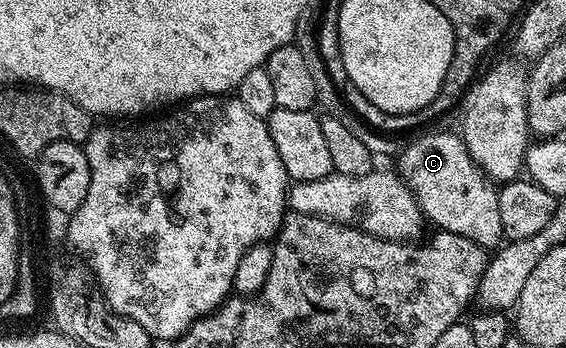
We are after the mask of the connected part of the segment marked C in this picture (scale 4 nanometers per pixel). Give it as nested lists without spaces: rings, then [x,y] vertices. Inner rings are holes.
[[[426,133],[418,137],[398,157],[396,172],[405,180],[406,186],[412,191],[416,203],[422,208],[422,216],[439,230],[452,235],[464,235],[464,239],[472,239],[480,248],[490,251],[503,244],[502,224],[500,223],[500,203],[498,189],[482,172],[482,168],[472,159],[468,147],[462,142],[461,136],[454,133]]]

